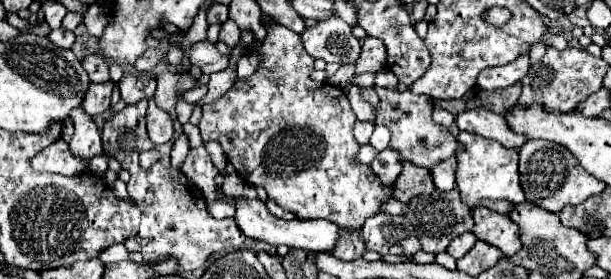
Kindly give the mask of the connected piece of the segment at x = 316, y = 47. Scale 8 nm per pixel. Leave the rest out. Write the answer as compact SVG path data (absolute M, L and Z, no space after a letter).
M329 17L307 27L301 39L311 57L325 59L327 63L351 63L357 61L361 53L359 39L351 35L351 27L339 17Z

